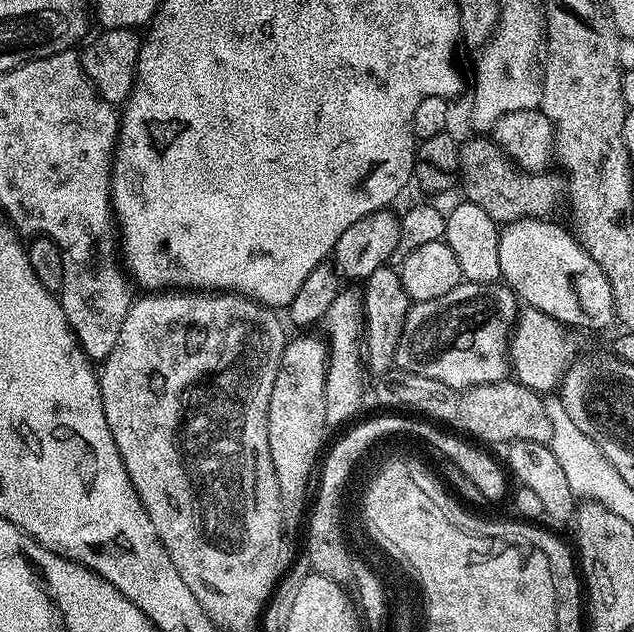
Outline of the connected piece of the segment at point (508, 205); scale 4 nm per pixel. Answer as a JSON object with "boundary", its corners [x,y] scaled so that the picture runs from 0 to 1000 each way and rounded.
{"boundary":[[[773,218],[729,222],[722,236],[722,285],[740,321],[757,326],[787,358],[811,348],[845,348],[869,340],[880,304],[863,275],[825,272],[801,252],[797,241]]]}

